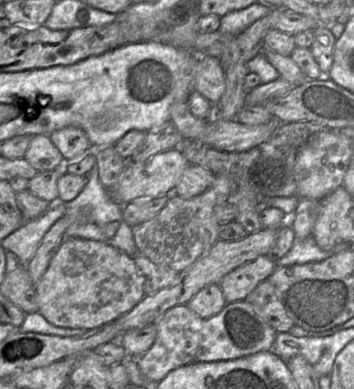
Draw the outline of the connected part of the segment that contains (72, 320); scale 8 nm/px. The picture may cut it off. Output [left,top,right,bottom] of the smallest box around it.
[34,237,145,328]

